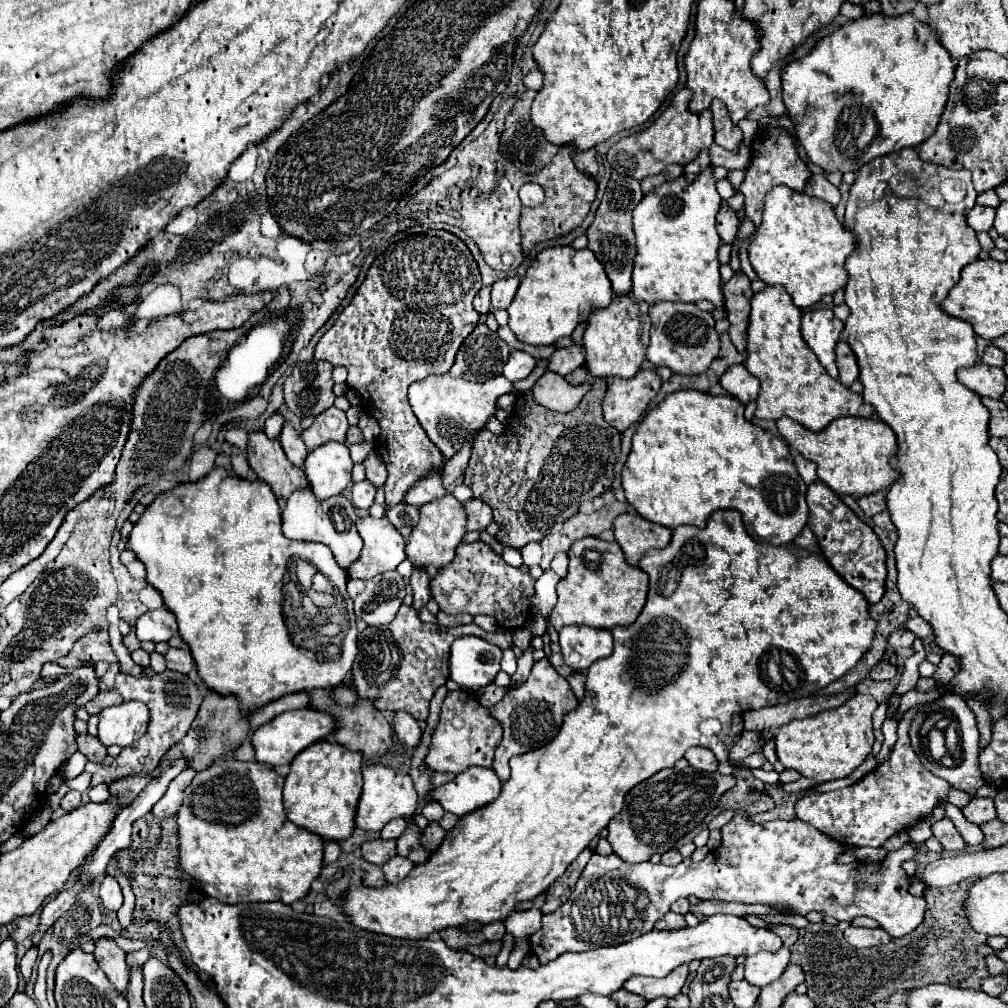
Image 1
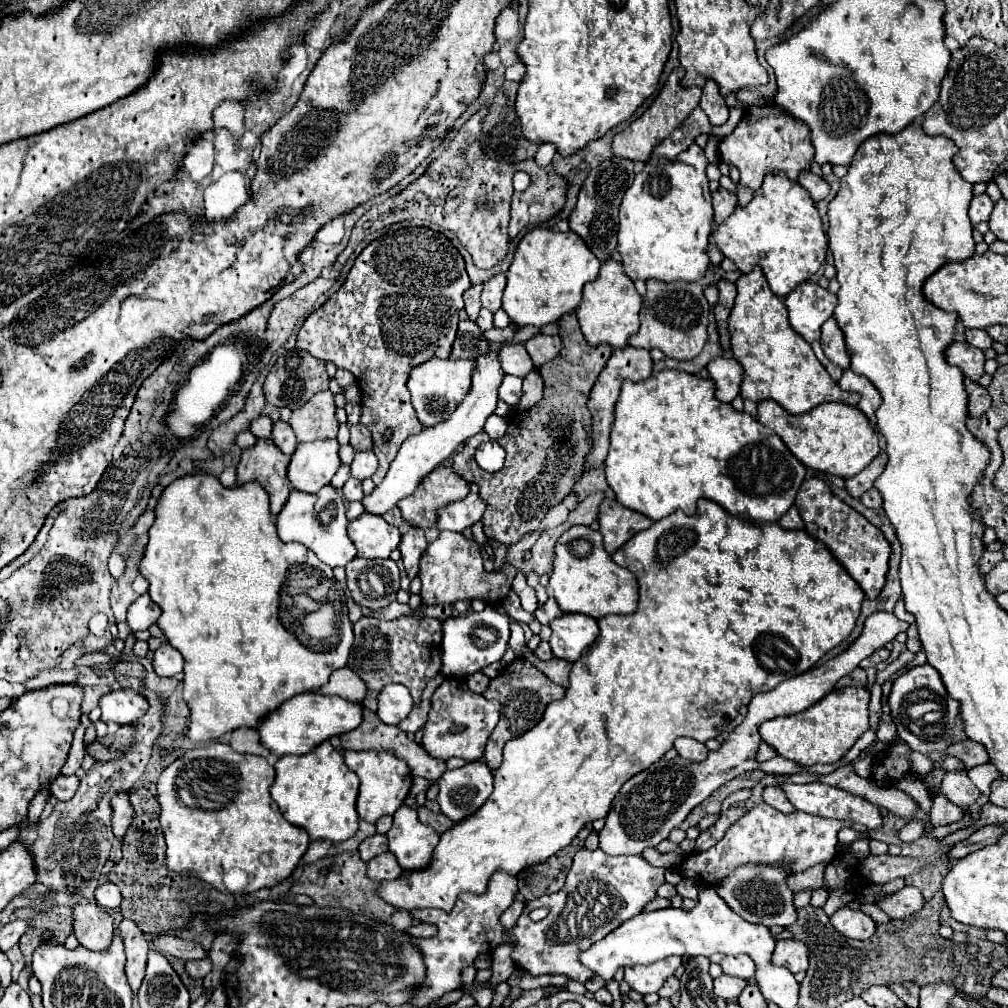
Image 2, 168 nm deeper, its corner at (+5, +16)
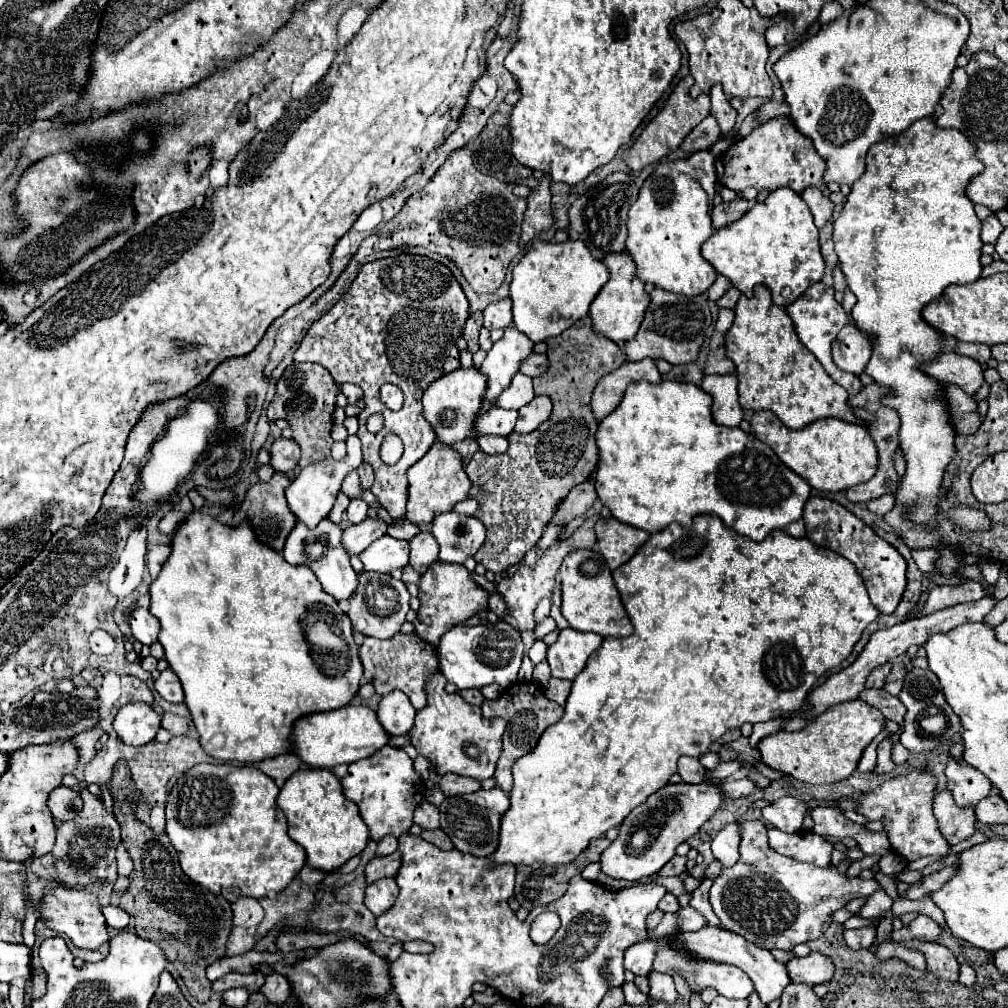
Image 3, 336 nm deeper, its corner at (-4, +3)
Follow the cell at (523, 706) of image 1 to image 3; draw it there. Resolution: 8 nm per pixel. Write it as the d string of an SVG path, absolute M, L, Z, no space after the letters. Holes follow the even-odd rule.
M515 683L513 687L505 689L501 693L501 697L497 697L493 701L483 701L481 711L483 711L483 717L503 717L507 721L507 729L503 733L503 755L495 769L495 781L505 793L509 793L513 789L513 777L511 777L513 763L519 757L523 757L525 753L535 749L543 731L563 717L563 707L555 705L555 701L547 701L547 697L543 697L543 689L539 685Z

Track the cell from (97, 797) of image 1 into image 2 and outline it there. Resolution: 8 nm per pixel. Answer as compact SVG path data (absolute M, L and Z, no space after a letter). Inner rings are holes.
M122 920L120 926L120 936L124 942L124 952L126 952L126 978L134 994L138 994L140 982L144 978L144 966L146 966L146 954L148 954L148 942L142 930L132 922L132 920Z

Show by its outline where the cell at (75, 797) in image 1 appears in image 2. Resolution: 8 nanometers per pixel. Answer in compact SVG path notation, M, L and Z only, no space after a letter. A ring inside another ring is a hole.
M60 774L54 780L54 784L50 786L52 796L56 796L58 800L70 800L76 790L78 790L78 778L76 776L62 776Z

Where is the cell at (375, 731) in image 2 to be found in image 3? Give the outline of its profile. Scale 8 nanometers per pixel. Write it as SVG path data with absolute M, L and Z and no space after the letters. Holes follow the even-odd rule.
M447 775L439 779L439 787L445 793L445 797L461 795L461 793L475 793L481 789L481 781L469 779L469 777L459 777L459 775Z

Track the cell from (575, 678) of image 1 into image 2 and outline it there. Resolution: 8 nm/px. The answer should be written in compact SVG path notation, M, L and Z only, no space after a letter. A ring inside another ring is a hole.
M526 645L523 656L532 662L538 670L546 672L546 676L550 676L550 680L554 680L556 684L562 684L564 688L568 686L568 682L570 682L568 676L570 676L570 670L572 670L572 662L566 662L566 660L562 660L562 658L552 658L552 660L548 661L538 660L533 651Z

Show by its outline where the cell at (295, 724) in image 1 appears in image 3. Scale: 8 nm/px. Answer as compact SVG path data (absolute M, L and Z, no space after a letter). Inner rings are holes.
M363 703L301 717L293 729L295 753L309 767L321 767L321 769L333 769L341 763L351 765L359 759L373 757L379 749L387 745L387 741L389 733L381 727L377 713Z

